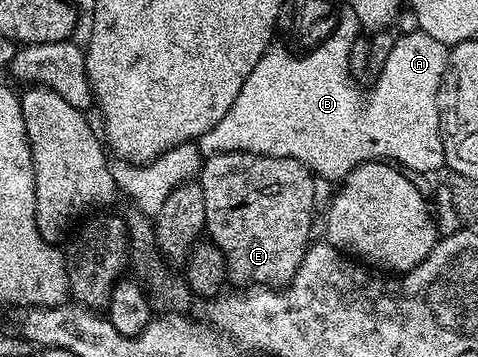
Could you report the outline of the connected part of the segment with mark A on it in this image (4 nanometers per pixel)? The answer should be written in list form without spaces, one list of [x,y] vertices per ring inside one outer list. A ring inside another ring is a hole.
[[[413,31],[395,39],[392,53],[380,65],[382,73],[374,89],[360,97],[360,102],[367,100],[370,106],[358,120],[360,132],[354,134],[352,148],[367,157],[362,158],[362,164],[380,160],[393,162],[411,173],[434,172],[446,163],[442,141],[444,116],[438,94],[448,72],[449,47],[427,32]]]

